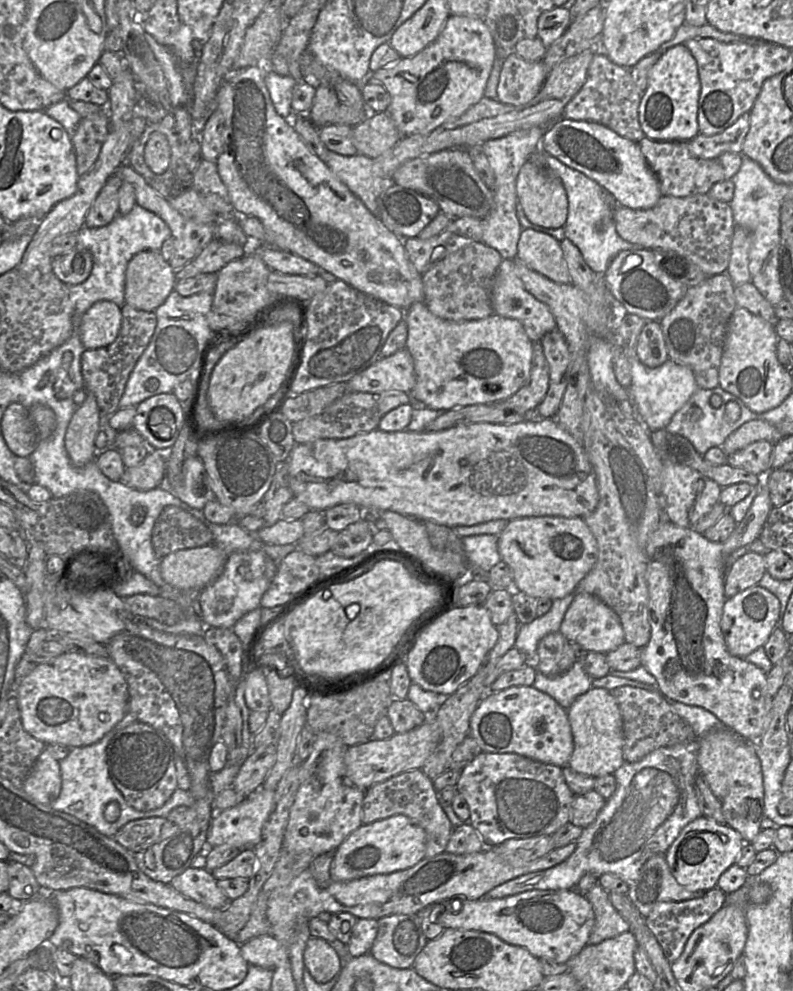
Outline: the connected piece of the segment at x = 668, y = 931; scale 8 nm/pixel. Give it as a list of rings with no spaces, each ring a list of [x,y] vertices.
[[[715,887],[694,899],[660,903],[646,918],[647,926],[656,937],[670,964],[680,958],[691,934],[710,920],[725,905],[726,896],[725,892]]]

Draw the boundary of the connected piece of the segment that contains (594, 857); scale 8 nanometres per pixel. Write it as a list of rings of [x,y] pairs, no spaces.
[[[669,702],[693,729],[693,741],[659,748],[636,763],[625,762],[613,774],[617,783],[615,793],[607,800],[595,821],[584,828],[569,858],[550,869],[509,880],[490,890],[485,898],[500,899],[531,890],[572,890],[588,873],[598,878],[603,874],[613,874],[630,886],[638,879],[649,858],[665,854],[683,828],[702,816],[695,791],[695,780],[699,775],[698,740],[712,730],[726,727],[703,708]]]

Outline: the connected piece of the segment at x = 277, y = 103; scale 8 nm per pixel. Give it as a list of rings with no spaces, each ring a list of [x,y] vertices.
[[[271,69],[265,75],[265,84],[276,112],[286,120],[292,118],[292,91],[297,80],[292,75],[280,75]]]

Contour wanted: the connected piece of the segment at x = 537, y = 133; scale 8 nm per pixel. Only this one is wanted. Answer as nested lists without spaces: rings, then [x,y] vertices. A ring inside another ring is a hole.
[[[536,126],[529,129],[518,130],[504,137],[487,140],[481,145],[472,147],[479,148],[480,151],[482,151],[487,156],[489,164],[495,173],[495,185],[493,188],[495,208],[486,219],[483,219],[483,234],[481,241],[486,245],[496,249],[503,259],[516,259],[518,251],[518,241],[523,229],[516,213],[517,178],[519,172],[522,166],[529,160],[530,156],[540,148],[542,137],[548,127],[549,126]]]

